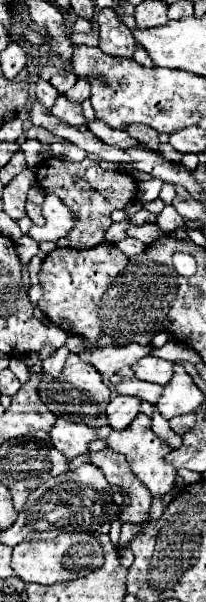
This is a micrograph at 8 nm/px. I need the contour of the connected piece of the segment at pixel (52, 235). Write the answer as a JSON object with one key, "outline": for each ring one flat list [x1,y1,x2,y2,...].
{"outline":[[55,195,45,197,45,201,43,201,43,217,45,217,47,223,43,227,31,227,27,233,38,243,44,241,56,242,59,237,65,237,67,229,73,227,71,211]]}

